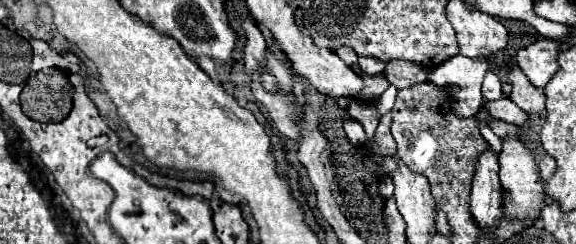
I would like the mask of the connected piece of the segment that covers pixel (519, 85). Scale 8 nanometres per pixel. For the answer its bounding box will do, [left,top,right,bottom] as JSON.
[509,63,545,113]

